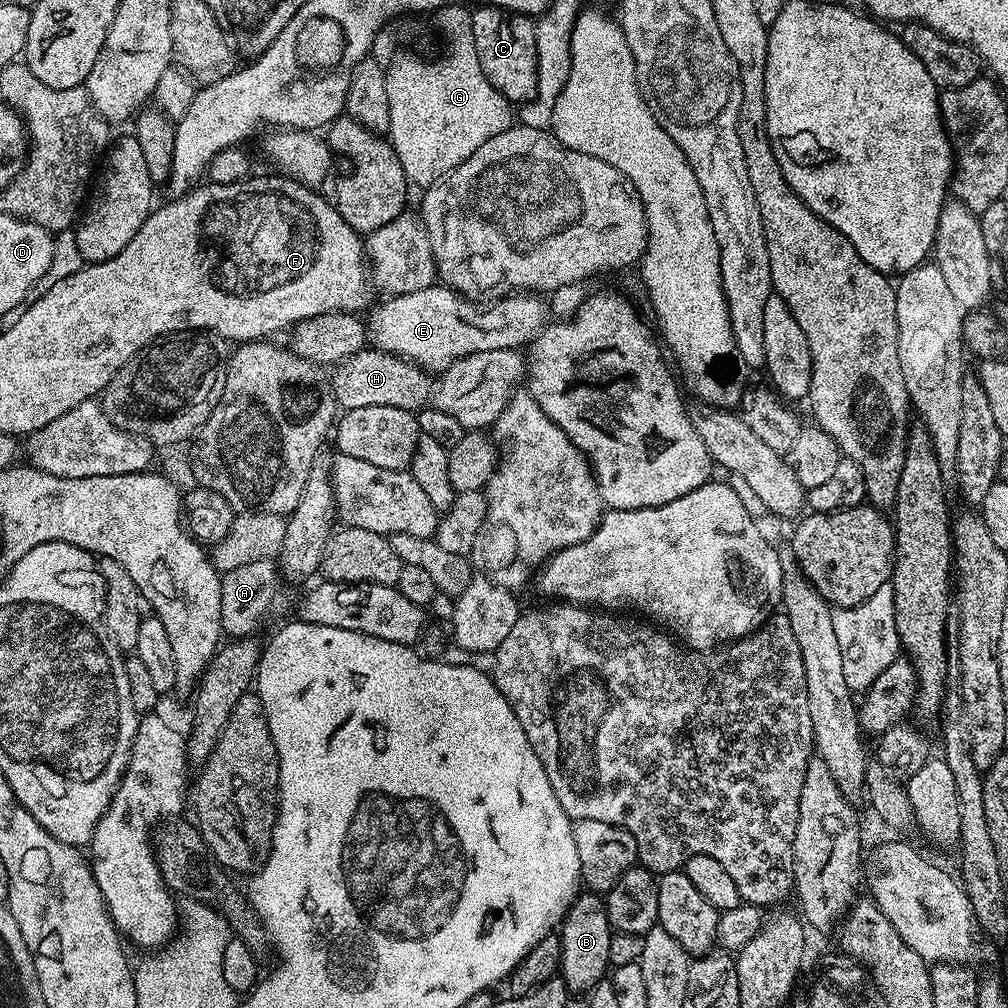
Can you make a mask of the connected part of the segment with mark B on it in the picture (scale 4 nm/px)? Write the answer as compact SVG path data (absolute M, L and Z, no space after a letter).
M596 894L577 895L575 902L568 907L568 913L564 916L558 928L560 938L560 970L558 976L559 979L563 980L569 993L587 994L591 992L593 986L599 980L605 979L609 975L608 959L610 958L610 938L613 931L612 925L608 923L608 911L604 909L604 900Z

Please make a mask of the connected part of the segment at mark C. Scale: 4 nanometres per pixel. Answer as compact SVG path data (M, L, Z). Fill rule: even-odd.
M491 6L473 7L471 14L472 37L474 46L478 50L478 62L482 62L484 76L513 105L527 104L536 96L536 87L538 86L536 25L533 17Z

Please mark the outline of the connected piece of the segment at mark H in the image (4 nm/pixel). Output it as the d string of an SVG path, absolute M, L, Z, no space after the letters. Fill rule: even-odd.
M363 350L335 365L330 383L332 395L341 409L362 406L396 406L398 410L416 412L425 407L434 396L434 380L423 368L411 360L392 356L379 350Z

